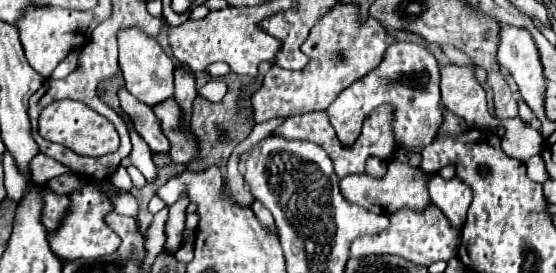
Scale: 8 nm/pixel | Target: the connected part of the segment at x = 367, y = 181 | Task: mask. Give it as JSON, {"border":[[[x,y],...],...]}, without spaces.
{"border":[[[393,160],[387,166],[387,174],[383,178],[371,178],[371,176],[347,176],[341,180],[341,194],[353,202],[363,206],[363,202],[374,213],[391,214],[397,212],[401,206],[409,206],[413,210],[419,210],[421,206],[429,204],[429,190],[425,188],[429,182],[429,174],[423,168],[413,168],[409,162],[401,162],[401,160]]]}

